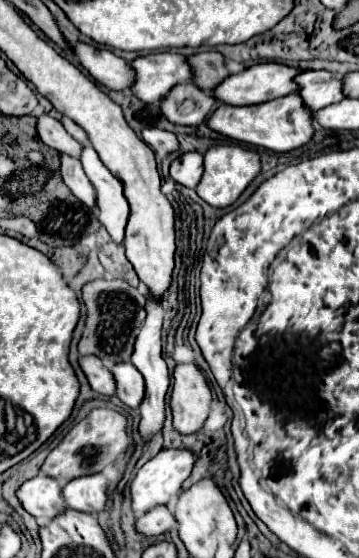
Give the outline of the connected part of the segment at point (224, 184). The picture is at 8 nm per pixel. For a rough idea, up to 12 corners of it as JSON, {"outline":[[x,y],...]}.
{"outline":[[242,146],[204,154],[198,196],[214,208],[238,200],[260,174],[260,156]]}

